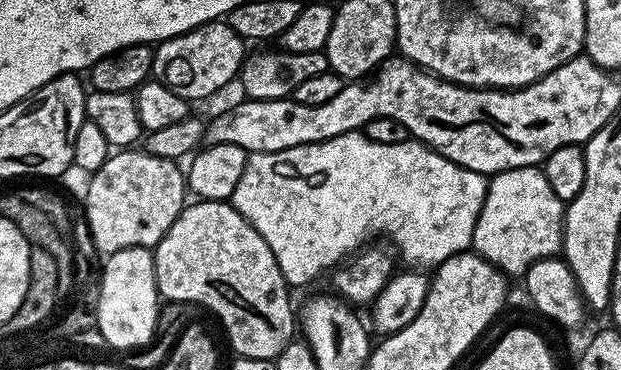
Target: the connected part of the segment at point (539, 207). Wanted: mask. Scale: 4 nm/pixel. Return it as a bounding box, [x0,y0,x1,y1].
[473,166,564,277]

